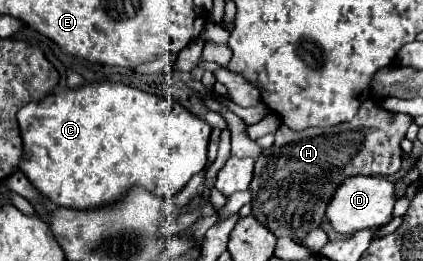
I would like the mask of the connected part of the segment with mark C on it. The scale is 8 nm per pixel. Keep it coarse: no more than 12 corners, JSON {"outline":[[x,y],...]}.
{"outline":[[109,81],[19,109],[21,171],[71,209],[171,199],[213,131]]}

